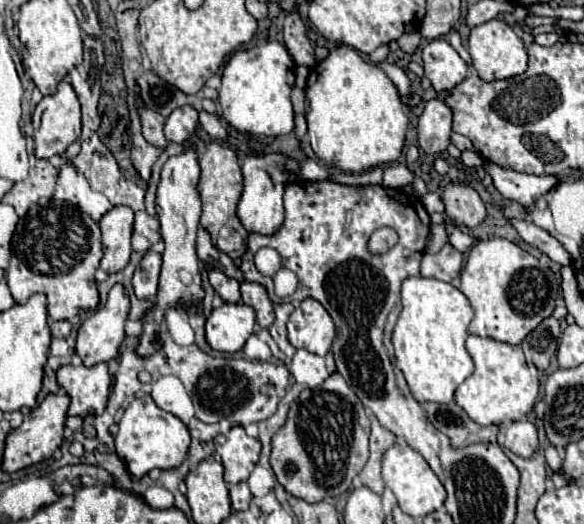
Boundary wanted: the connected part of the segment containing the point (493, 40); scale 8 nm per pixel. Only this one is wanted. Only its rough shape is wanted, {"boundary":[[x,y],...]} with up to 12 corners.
{"boundary":[[500,19],[470,31],[468,53],[484,81],[522,75],[526,47]]}

